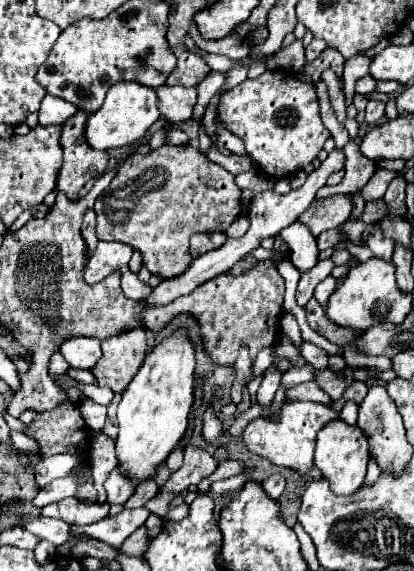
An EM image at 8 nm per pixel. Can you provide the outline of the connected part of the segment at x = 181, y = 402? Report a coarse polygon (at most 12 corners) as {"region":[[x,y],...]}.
{"region":[[180,328],[118,406],[116,458],[152,480],[186,434],[194,348]]}

